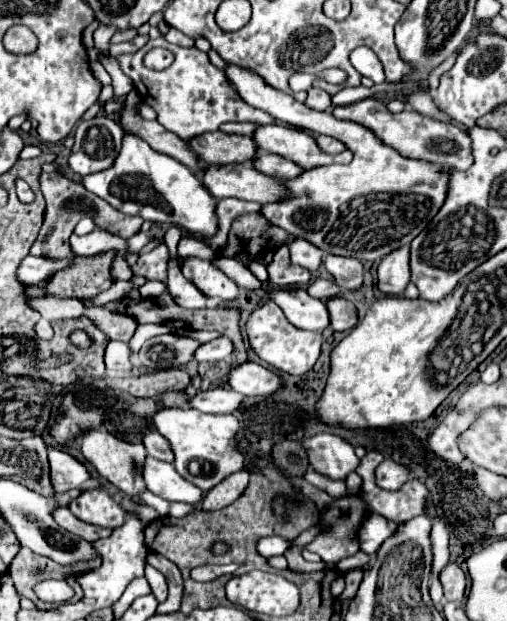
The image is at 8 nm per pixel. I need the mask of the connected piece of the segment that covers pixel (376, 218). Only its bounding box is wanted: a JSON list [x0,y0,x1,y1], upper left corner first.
[226,65,450,261]

